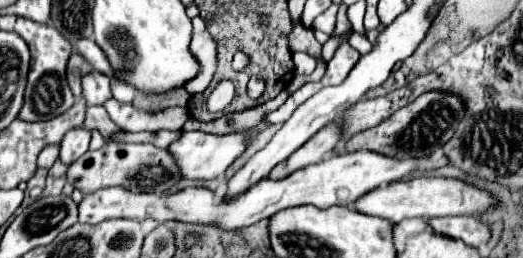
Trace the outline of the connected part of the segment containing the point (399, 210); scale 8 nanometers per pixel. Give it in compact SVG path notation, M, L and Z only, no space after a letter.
M412 178L412 180L398 180L390 182L388 186L380 186L376 190L370 190L360 200L356 200L354 208L368 216L378 216L390 222L400 222L404 218L434 218L434 216L476 216L486 212L494 204L494 198L478 190L474 186L468 186L460 180L452 178Z

